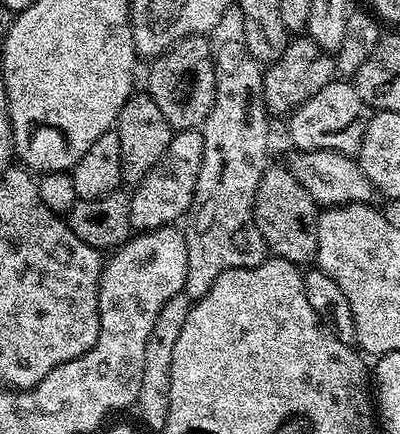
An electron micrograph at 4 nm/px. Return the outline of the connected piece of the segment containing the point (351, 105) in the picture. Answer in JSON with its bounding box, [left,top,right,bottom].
[286,80,372,156]

